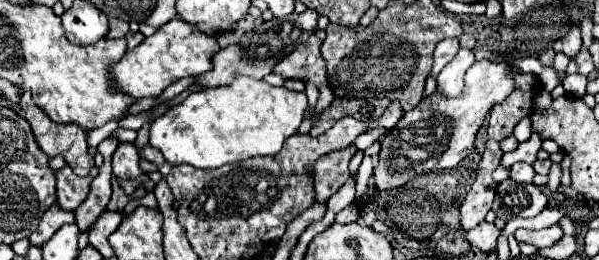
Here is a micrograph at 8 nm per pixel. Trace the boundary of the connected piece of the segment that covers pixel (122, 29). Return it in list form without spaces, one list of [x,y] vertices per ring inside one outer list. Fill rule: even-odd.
[[[110,19],[110,31],[106,35],[106,39],[116,39],[116,37],[124,37],[128,33],[128,23],[122,19]]]

